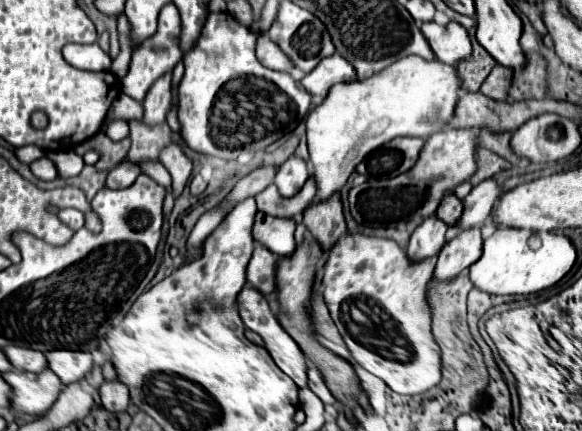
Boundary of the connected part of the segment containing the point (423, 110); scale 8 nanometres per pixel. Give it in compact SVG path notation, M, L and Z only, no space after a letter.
M406 56L386 66L366 80L344 82L330 88L330 94L306 118L310 162L318 184L318 200L326 200L338 192L354 168L366 154L396 136L428 138L444 130L458 104L458 90L462 88L460 74L454 66L438 62L438 58L424 60Z

